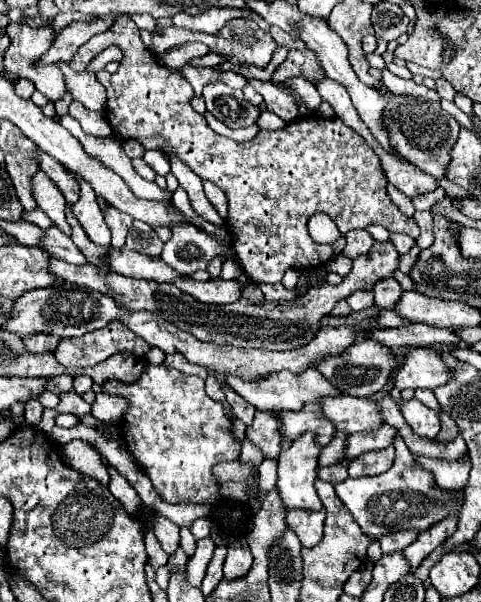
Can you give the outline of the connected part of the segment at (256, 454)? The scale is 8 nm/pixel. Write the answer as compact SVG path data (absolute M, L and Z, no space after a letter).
M245 438L243 448L241 448L241 460L247 464L253 464L253 466L259 466L263 462L263 458L265 458L263 452L249 438Z

